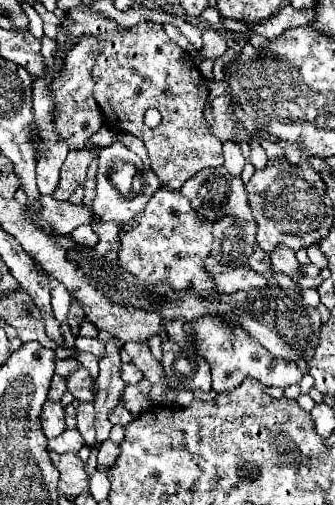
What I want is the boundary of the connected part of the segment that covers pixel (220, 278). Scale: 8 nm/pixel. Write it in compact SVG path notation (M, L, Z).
M207 257L203 261L203 269L213 277L218 294L215 295L229 295L235 291L251 291L251 289L263 289L269 283L277 283L270 270L267 273L256 273L251 269L249 260L246 266L227 267L220 265L213 257Z

